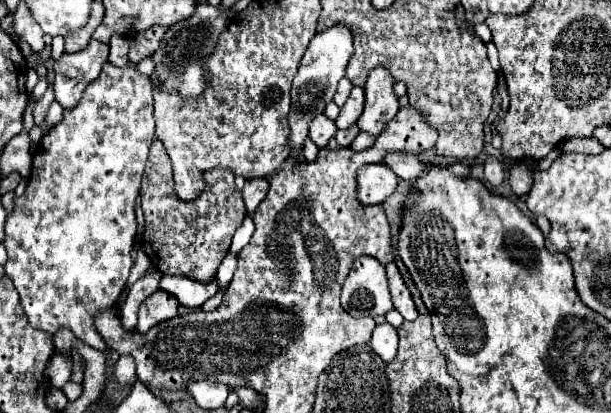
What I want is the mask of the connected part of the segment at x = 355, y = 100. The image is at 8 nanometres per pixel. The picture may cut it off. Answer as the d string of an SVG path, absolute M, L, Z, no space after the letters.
M353 87L347 103L341 107L341 113L337 117L337 127L339 129L349 129L353 123L357 123L357 119L363 113L363 103L365 103L365 91L361 87Z

